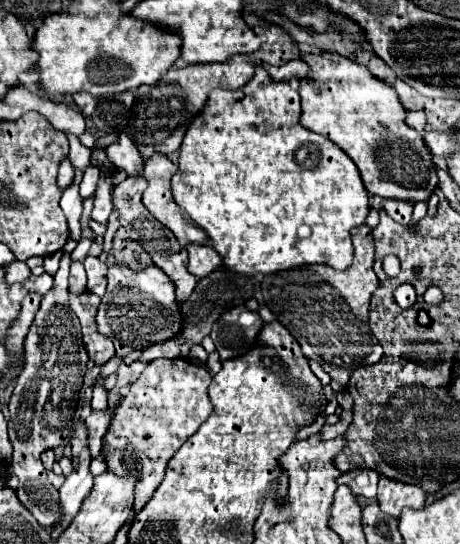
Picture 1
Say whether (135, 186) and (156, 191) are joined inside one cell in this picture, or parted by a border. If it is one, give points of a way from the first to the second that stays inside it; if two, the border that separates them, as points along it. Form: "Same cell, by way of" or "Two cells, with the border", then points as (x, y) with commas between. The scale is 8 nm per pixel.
Two cells, with the border (143, 169), (144, 175), (148, 180), (147, 189), (142, 197), (145, 208), (175, 235), (182, 249), (187, 249)

